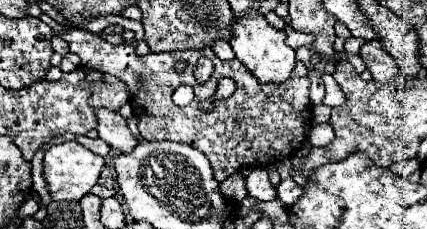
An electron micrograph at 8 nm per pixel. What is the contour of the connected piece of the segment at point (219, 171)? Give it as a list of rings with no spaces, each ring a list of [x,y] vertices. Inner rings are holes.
[[[62,24],[60,38],[68,42],[70,52],[80,56],[84,66],[112,74],[128,86],[128,92],[132,94],[130,104],[134,116],[138,118],[138,130],[144,140],[174,140],[198,148],[210,160],[214,178],[218,182],[226,180],[240,168],[252,170],[276,166],[282,160],[292,158],[304,146],[306,126],[312,122],[312,104],[308,98],[310,80],[306,76],[308,70],[304,62],[296,64],[288,82],[262,84],[256,82],[256,78],[246,70],[246,66],[238,62],[238,58],[224,62],[210,48],[184,52],[148,52],[144,56],[138,56],[134,44],[112,46],[102,40],[100,34],[92,34],[82,28],[72,28],[68,24]],[[200,56],[208,56],[214,64],[214,72],[204,84],[200,84],[194,76]],[[176,60],[186,60],[188,68],[184,72],[176,72]],[[222,76],[234,78],[238,86],[236,92],[226,100],[216,98],[216,84]],[[180,84],[190,84],[196,94],[194,100],[184,108],[172,102],[172,92]],[[204,100],[212,102],[212,110],[204,112],[200,108]]]

